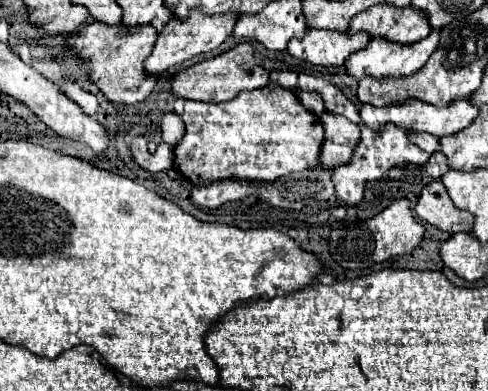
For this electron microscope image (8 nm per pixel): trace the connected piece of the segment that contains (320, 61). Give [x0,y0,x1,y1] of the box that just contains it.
[286,30,368,68]

